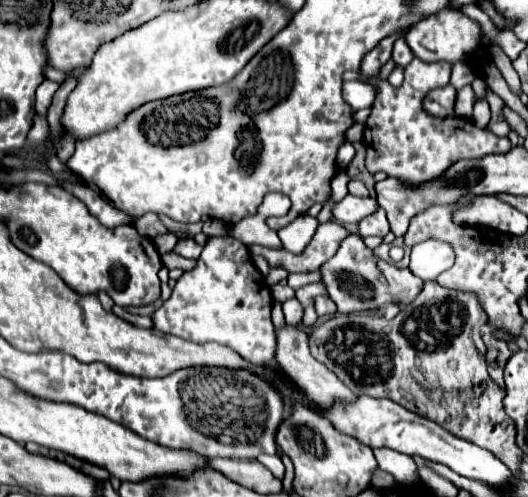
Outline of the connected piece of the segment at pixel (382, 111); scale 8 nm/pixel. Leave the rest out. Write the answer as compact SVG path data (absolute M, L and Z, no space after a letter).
M398 32L392 36L384 38L378 42L376 48L372 48L362 60L360 64L360 76L364 76L366 84L372 84L372 88L376 90L376 98L372 104L372 112L368 116L366 122L366 130L364 130L364 146L366 146L366 168L374 174L374 172L384 172L390 178L398 178L408 186L420 186L432 180L438 180L440 176L444 176L444 170L448 170L454 162L458 160L470 160L470 158L482 158L489 154L498 154L498 152L508 152L512 148L510 138L508 136L496 136L494 132L490 132L488 128L478 128L474 122L470 122L468 118L438 118L432 116L424 110L424 96L432 90L432 88L444 87L450 83L452 64L448 62L424 62L414 58L412 64L406 66L404 70L404 82L400 88L394 88L388 80L378 78L380 68L384 66L384 62L390 58L392 54L392 46L394 42L405 35L404 32Z

